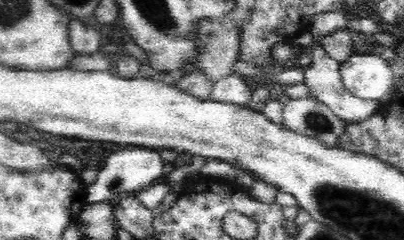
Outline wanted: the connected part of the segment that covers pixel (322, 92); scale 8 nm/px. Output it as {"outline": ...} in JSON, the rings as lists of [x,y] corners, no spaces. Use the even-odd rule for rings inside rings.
{"outline":[[[307,30],[302,32],[298,37],[293,39],[294,42],[306,46],[312,52],[311,64],[305,66],[303,70],[304,84],[308,87],[309,96],[314,97],[319,102],[326,104],[332,111],[340,117],[343,122],[363,122],[365,118],[373,116],[375,112],[381,110],[382,104],[380,101],[365,101],[357,96],[351,94],[342,85],[340,79],[341,64],[336,60],[331,59],[325,50],[314,42],[311,33]]]}

